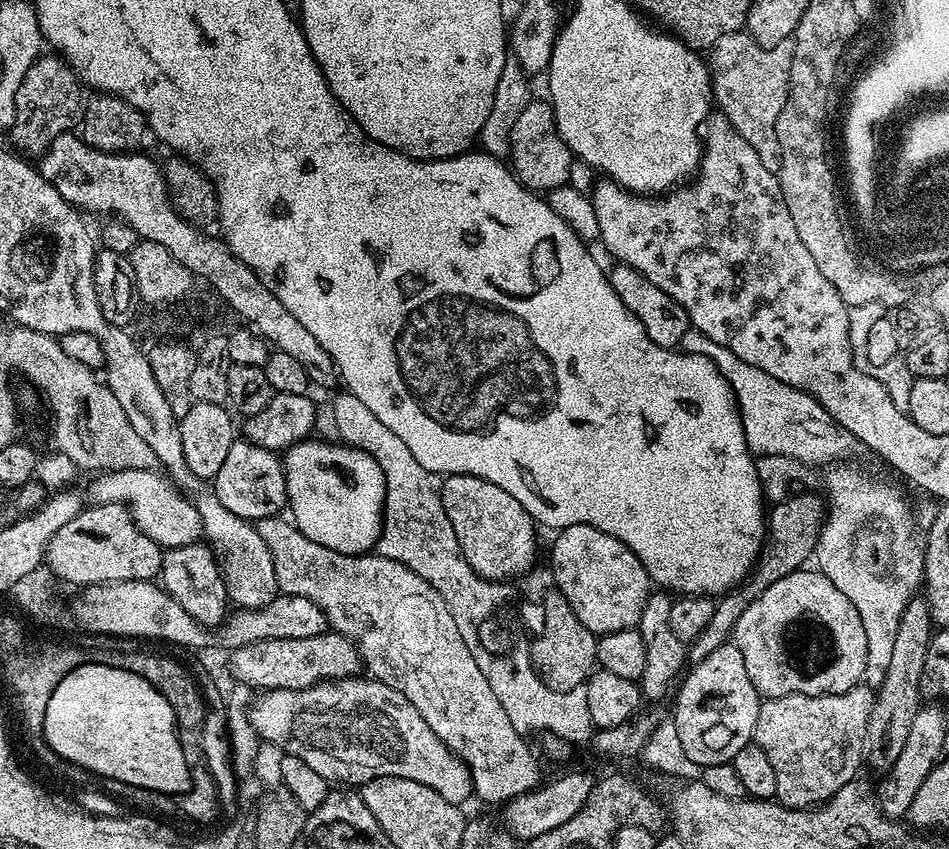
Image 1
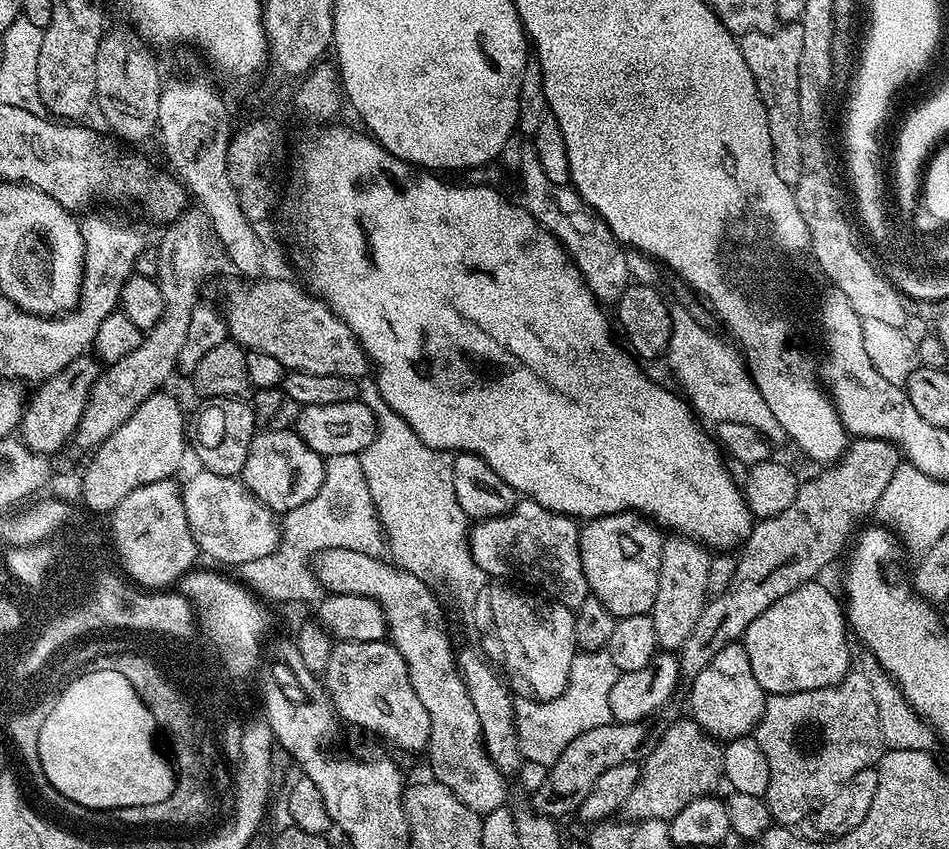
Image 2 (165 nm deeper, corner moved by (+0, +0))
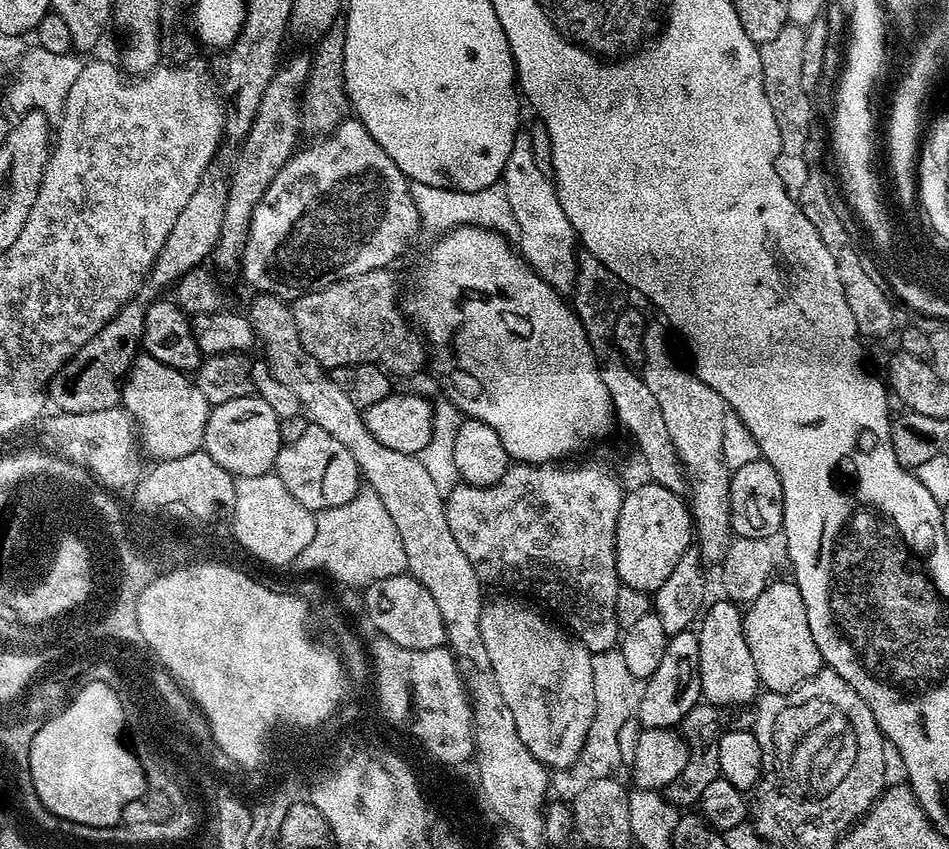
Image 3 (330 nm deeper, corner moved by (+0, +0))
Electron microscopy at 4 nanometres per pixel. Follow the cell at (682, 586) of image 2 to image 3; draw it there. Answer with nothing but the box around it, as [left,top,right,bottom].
[642,323,734,562]

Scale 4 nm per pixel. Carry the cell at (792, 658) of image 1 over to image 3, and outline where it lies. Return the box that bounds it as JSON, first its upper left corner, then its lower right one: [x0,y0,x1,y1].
[743,579,822,692]

